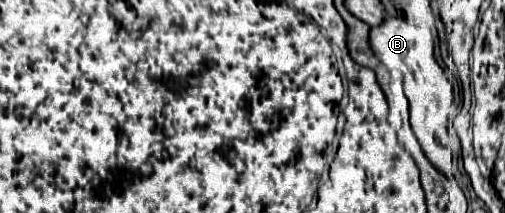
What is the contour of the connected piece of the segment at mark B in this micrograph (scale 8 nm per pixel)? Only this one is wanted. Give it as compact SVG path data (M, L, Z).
M386 17L386 23L382 23L382 27L370 29L370 45L374 47L376 57L388 69L400 69L404 73L404 95L410 103L412 131L418 137L428 161L448 179L454 179L454 163L452 153L448 149L450 145L448 115L452 109L452 85L446 79L442 67L434 59L432 35L422 35L416 27L408 25L404 19Z

